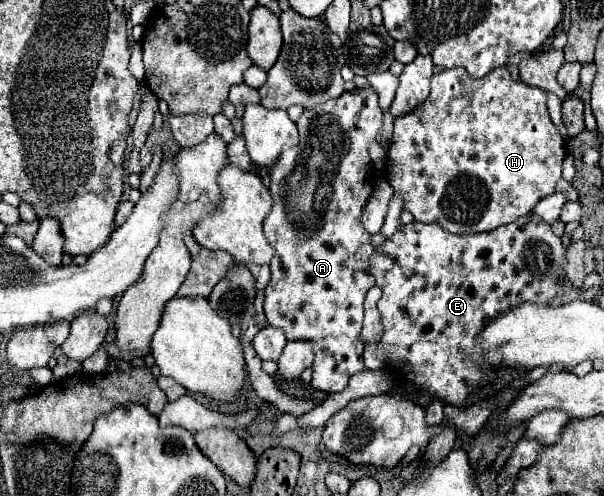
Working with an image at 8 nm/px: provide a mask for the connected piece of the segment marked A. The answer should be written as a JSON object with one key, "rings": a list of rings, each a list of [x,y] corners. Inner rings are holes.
{"rings":[[[366,84],[363,87],[356,88],[353,91],[345,91],[340,98],[336,100],[328,100],[320,106],[314,106],[310,110],[304,110],[304,114],[298,118],[296,126],[298,126],[298,132],[300,132],[300,140],[296,146],[292,148],[284,148],[278,162],[274,164],[272,172],[270,172],[270,192],[272,192],[272,210],[270,214],[266,216],[264,220],[264,234],[266,238],[270,240],[270,244],[274,246],[276,254],[274,258],[270,260],[270,272],[272,272],[272,278],[264,290],[264,312],[266,312],[266,320],[270,326],[276,326],[276,328],[282,328],[284,334],[286,334],[286,340],[312,340],[316,342],[316,358],[314,358],[314,376],[312,376],[312,386],[316,390],[322,390],[322,392],[342,392],[350,380],[352,374],[364,370],[364,362],[362,362],[362,350],[364,350],[364,344],[360,340],[360,330],[362,330],[362,314],[364,314],[364,296],[366,292],[374,286],[374,276],[368,272],[368,266],[370,266],[370,254],[374,250],[374,246],[370,244],[370,234],[362,228],[360,224],[360,214],[362,214],[362,208],[364,204],[368,202],[370,194],[372,194],[372,162],[370,162],[370,156],[368,156],[369,146],[372,142],[379,142],[377,137],[383,127],[383,111],[378,103],[378,94],[370,84]]]}

